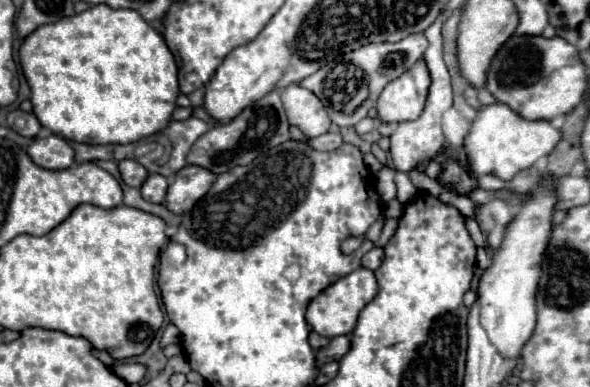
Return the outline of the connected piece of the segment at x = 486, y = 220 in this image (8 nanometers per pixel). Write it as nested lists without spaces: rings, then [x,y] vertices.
[[[493,198],[487,204],[479,204],[475,210],[475,220],[485,232],[491,248],[497,248],[497,244],[501,244],[501,236],[505,234],[505,224],[509,224],[511,218],[513,218],[511,206],[499,198]]]

